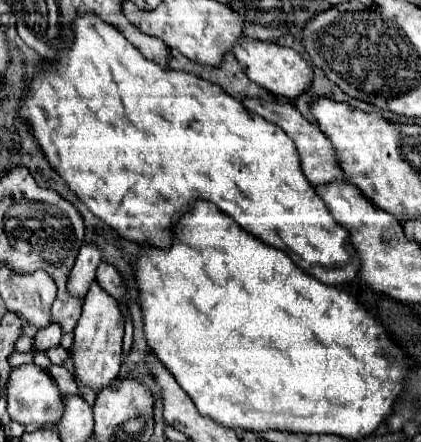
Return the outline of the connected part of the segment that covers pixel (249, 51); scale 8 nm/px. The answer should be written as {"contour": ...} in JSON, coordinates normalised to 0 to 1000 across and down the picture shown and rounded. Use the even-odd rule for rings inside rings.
{"contour":[[[582,84],[577,97],[568,97],[568,106],[558,106],[553,120],[568,133],[568,143],[577,143],[587,174],[658,219],[705,224],[743,192],[739,147],[705,115],[696,115],[686,106],[667,106],[667,102],[644,97],[644,93],[606,93],[606,88]]]}

